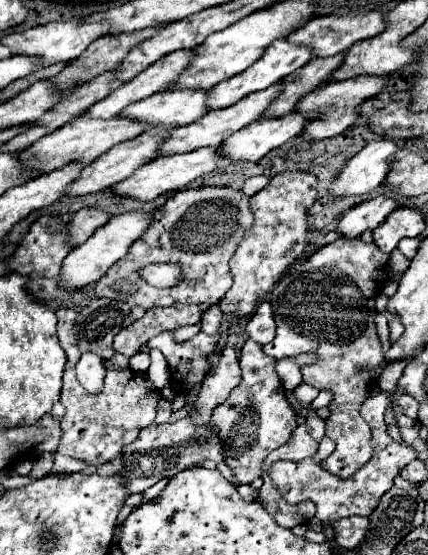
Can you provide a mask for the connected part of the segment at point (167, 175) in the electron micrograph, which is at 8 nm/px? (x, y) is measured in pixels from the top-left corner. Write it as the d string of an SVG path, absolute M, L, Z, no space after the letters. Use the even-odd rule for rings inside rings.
M208 146L206 148L198 148L194 152L176 154L176 156L170 156L170 158L154 158L154 160L146 162L146 166L138 168L130 178L114 184L110 188L110 192L116 194L116 196L122 194L124 198L134 198L134 200L138 198L138 202L150 202L150 200L154 200L160 194L186 188L192 180L216 170L220 164L222 164L222 156L214 148L208 148Z

